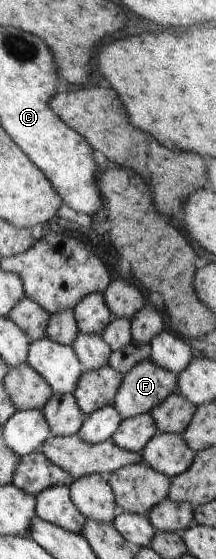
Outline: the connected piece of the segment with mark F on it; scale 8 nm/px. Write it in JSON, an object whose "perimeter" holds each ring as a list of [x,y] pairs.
{"perimeter":[[[146,360],[123,375],[113,405],[120,418],[128,420],[140,414],[151,413],[170,394],[176,392],[177,374]]]}

